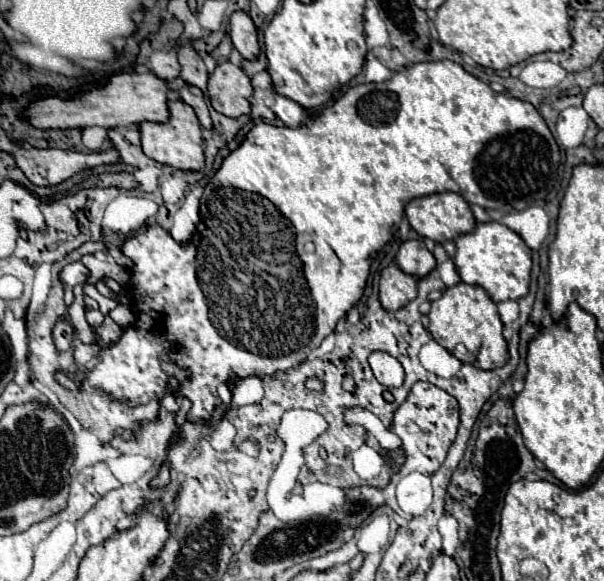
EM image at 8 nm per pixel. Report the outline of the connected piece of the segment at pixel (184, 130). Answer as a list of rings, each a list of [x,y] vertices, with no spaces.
[[[170,100],[168,110],[170,110],[168,122],[142,122],[138,126],[144,154],[160,164],[168,164],[180,170],[202,170],[204,168],[204,138],[202,138],[202,126],[196,118],[194,108],[188,106],[184,100]]]

